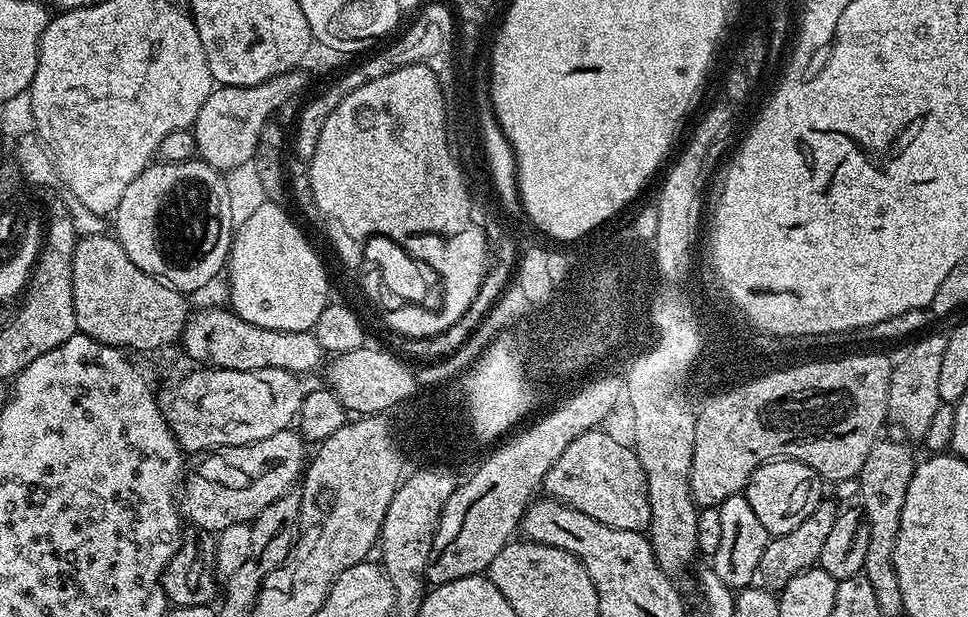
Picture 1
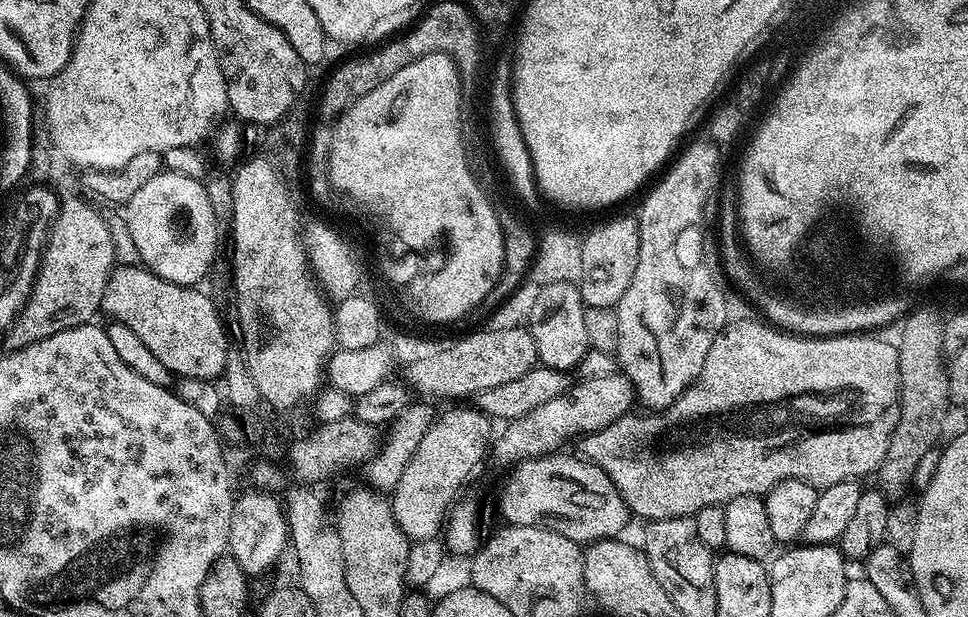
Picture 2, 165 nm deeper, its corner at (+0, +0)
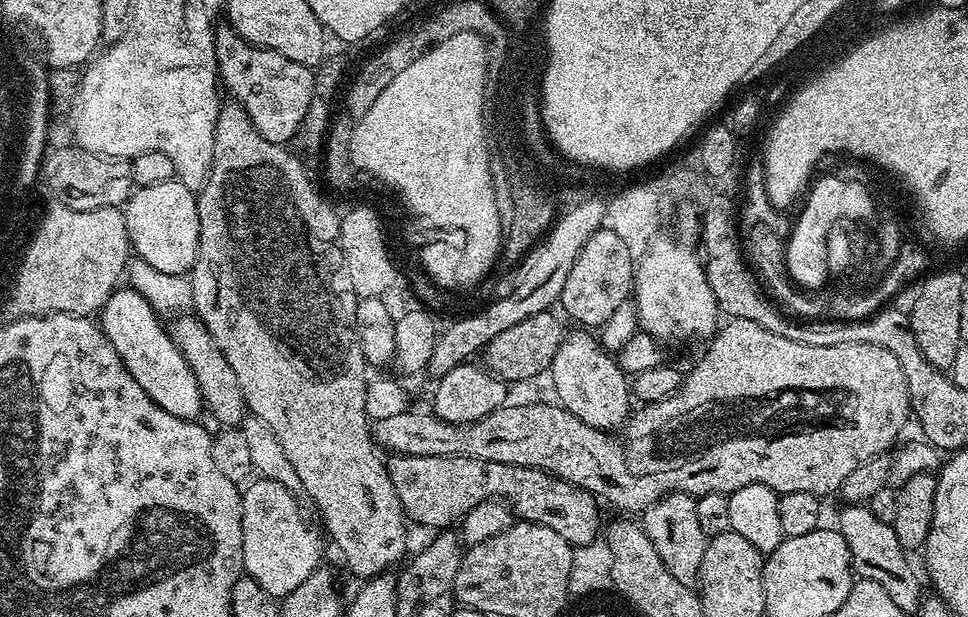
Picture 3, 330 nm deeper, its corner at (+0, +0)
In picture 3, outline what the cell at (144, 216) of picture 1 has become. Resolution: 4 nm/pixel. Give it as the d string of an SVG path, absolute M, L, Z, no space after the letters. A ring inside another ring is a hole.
M179 178L158 182L158 186L137 187L122 208L131 251L162 274L191 273L200 241L196 198L197 193Z

